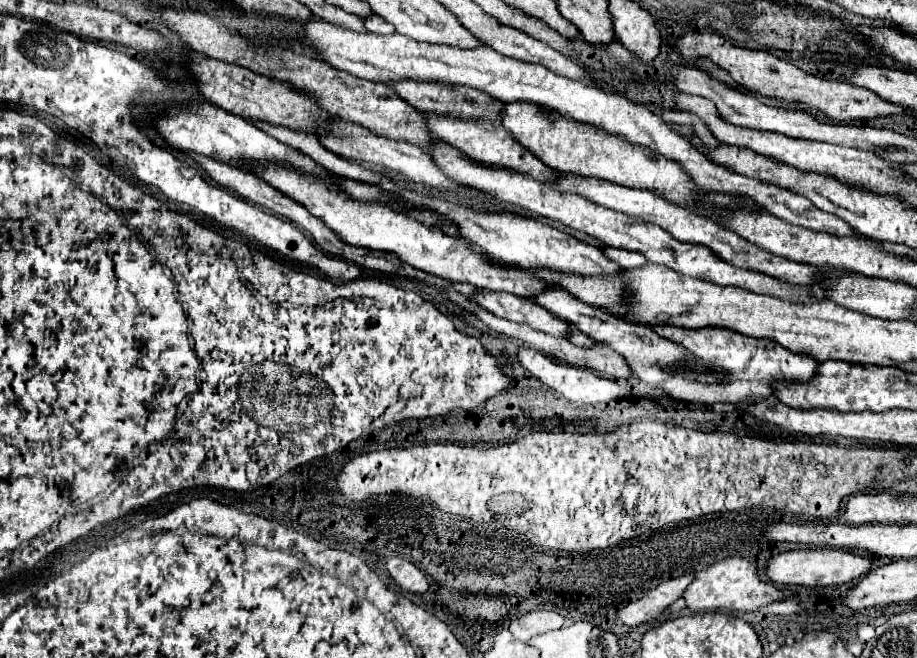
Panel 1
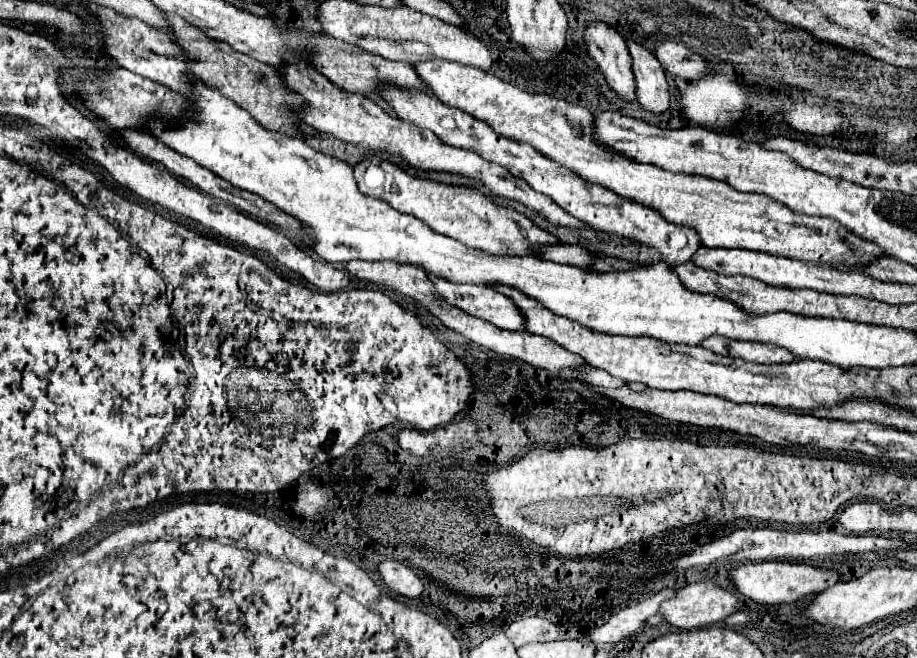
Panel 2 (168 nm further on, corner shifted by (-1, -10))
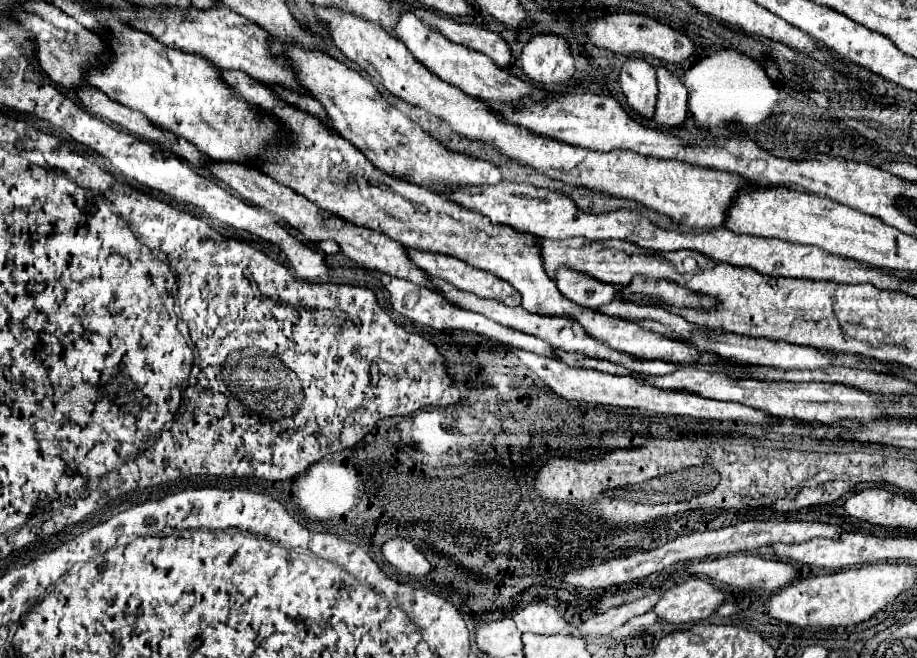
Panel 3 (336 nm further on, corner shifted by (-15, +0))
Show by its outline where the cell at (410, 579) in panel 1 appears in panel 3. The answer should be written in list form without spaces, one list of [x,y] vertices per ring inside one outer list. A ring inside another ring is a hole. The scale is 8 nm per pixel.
[[[400,538],[386,540],[382,546],[382,554],[396,570],[400,570],[404,574],[426,576],[430,572],[430,562],[408,540],[400,540]]]

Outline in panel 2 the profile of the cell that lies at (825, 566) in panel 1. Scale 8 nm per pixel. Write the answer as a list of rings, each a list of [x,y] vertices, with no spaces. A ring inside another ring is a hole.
[[[772,560],[772,562],[758,562],[758,564],[744,564],[736,570],[732,570],[730,578],[734,580],[736,588],[760,602],[760,604],[794,604],[798,600],[806,600],[810,596],[820,594],[822,590],[828,590],[830,586],[840,582],[840,574],[832,568],[820,568],[810,564],[796,564],[786,560]]]

